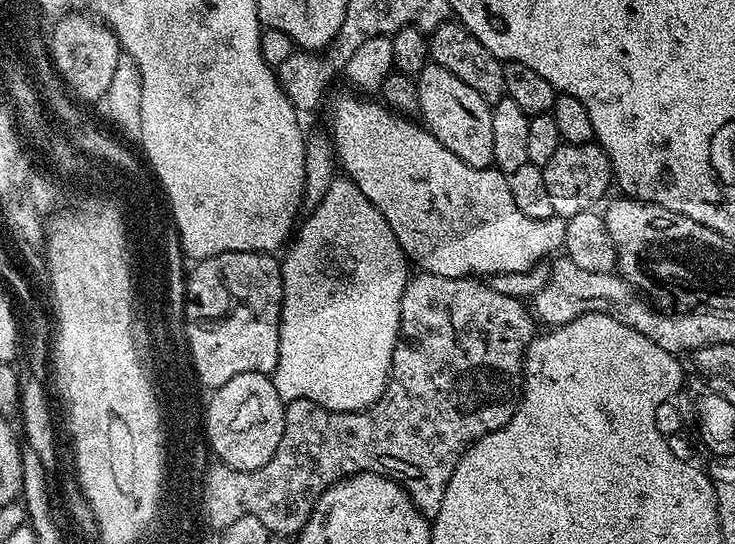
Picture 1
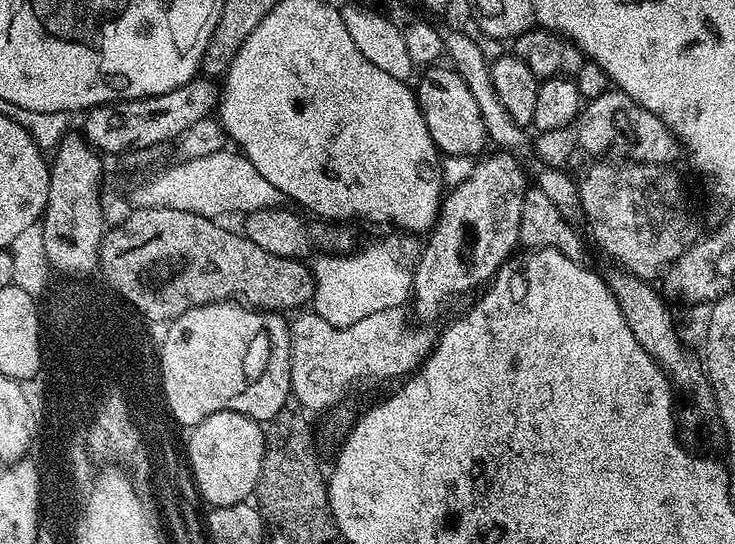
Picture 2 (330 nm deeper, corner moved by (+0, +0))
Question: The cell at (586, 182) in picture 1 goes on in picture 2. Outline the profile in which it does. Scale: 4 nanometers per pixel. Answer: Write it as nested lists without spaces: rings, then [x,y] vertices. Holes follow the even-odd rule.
[[[609,90],[598,98],[587,101],[581,107],[579,116],[576,117],[574,129],[577,142],[581,149],[585,148],[592,158],[600,158],[603,152],[625,152],[629,161],[638,164],[663,164],[673,163],[676,155],[681,155],[682,149],[674,139],[668,127],[650,110],[638,106],[634,98],[630,98],[619,90]]]

